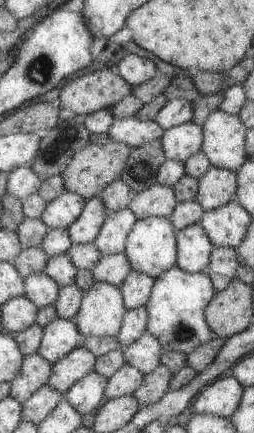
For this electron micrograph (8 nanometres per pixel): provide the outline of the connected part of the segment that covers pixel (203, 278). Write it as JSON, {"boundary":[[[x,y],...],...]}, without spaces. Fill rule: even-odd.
{"boundary":[[[173,265],[156,276],[145,302],[146,333],[155,336],[162,350],[189,354],[195,346],[211,340],[214,334],[203,318],[203,308],[214,294],[211,279],[203,272],[185,272]]]}

